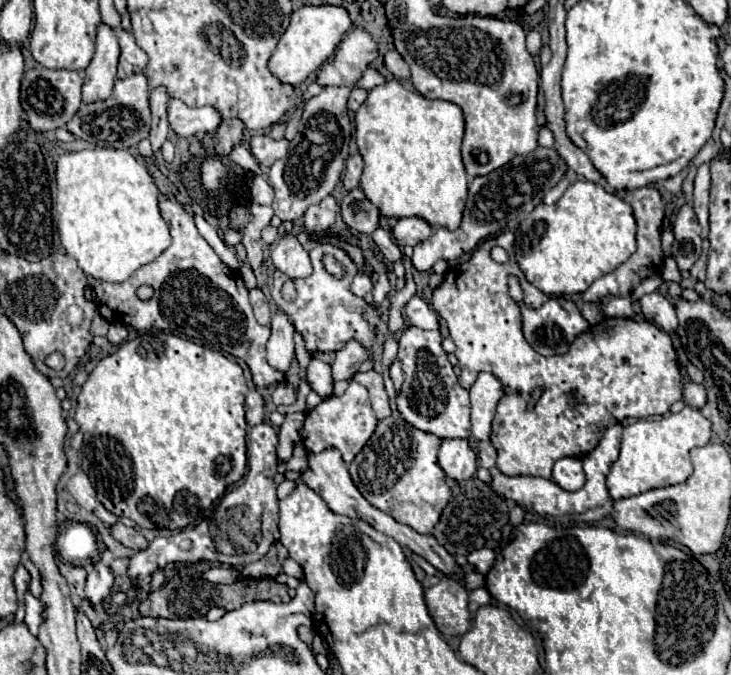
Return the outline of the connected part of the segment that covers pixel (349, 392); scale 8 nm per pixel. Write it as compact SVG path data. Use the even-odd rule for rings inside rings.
M350 383L350 389L346 389L344 395L336 399L326 399L306 413L302 443L308 451L324 451L328 447L336 447L342 453L344 463L350 463L360 453L360 447L364 447L364 443L368 443L368 439L372 437L376 423L378 419L374 417L374 411L370 407L368 391L358 383Z

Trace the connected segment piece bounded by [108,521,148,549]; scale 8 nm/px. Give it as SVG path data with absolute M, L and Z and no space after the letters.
M122 521L110 525L108 531L110 531L110 535L112 535L116 541L120 541L124 547L130 547L130 549L146 549L146 547L148 547L148 541L146 541L140 533L136 533L132 527L126 527Z

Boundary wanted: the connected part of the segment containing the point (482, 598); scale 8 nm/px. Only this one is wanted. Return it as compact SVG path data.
M484 587L470 591L470 601L468 601L470 613L474 613L478 607L482 607L482 605L486 605L486 603L490 603L490 593L488 593Z

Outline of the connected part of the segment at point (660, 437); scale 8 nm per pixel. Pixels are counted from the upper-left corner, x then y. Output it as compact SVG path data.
M684 407L680 413L670 413L660 421L638 419L636 423L624 427L620 457L606 477L610 499L616 501L650 489L684 483L692 475L690 449L708 445L710 433L710 421L698 409L690 407Z

